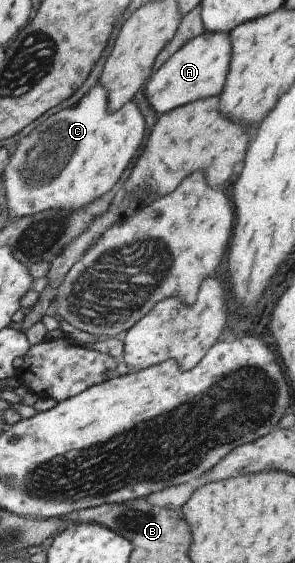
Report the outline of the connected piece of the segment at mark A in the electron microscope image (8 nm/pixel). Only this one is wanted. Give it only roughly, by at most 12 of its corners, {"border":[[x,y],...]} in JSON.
{"border":[[228,33],[191,38],[143,84],[156,115],[218,94]]}

